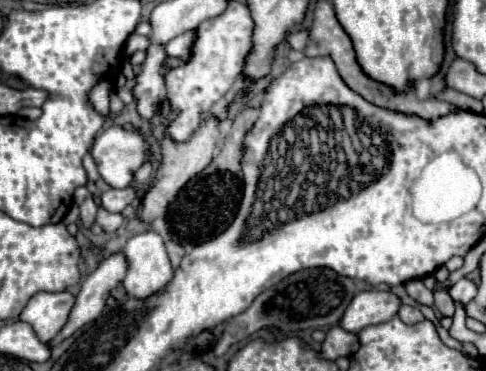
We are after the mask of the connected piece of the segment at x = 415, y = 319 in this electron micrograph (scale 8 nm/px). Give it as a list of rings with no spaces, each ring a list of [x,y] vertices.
[[[402,304],[398,316],[400,316],[400,320],[406,322],[406,324],[418,324],[418,322],[424,322],[424,320],[426,320],[424,314],[422,314],[418,308],[412,308],[412,306],[406,306],[406,304]]]

